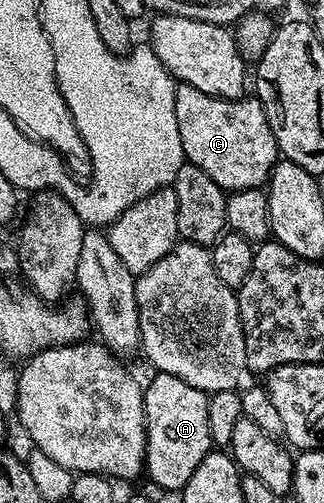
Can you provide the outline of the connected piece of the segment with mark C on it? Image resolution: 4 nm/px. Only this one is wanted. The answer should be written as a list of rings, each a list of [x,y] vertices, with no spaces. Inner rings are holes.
[[[187,83],[175,86],[174,92],[176,129],[180,129],[186,159],[204,169],[227,193],[262,187],[280,158],[262,102],[257,97],[217,99]]]

